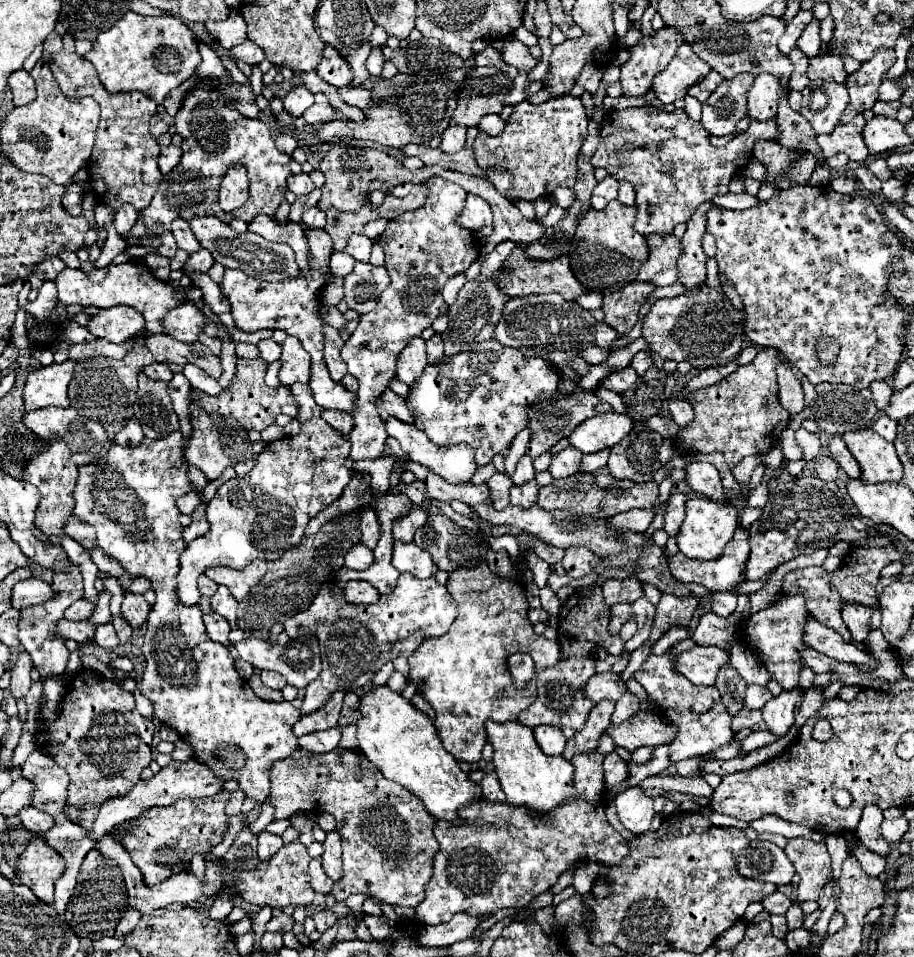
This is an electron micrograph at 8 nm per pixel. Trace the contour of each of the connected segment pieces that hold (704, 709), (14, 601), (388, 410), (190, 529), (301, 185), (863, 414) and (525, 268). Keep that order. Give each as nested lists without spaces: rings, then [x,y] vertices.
[[[665,652],[663,656],[649,656],[645,664],[635,672],[635,680],[647,690],[649,698],[665,712],[671,724],[677,726],[677,738],[669,745],[670,760],[681,762],[693,756],[703,756],[719,746],[731,742],[731,718],[719,698],[717,688],[695,686],[685,676],[673,670],[675,656]]]
[[[29,578],[29,580],[21,580],[15,584],[13,594],[11,594],[11,606],[21,610],[33,604],[43,604],[49,598],[51,598],[51,584],[39,578]]]
[[[385,390],[383,396],[377,402],[377,410],[381,420],[389,420],[389,418],[397,418],[405,424],[413,424],[413,412],[409,412],[407,404],[403,398],[399,398],[395,392]]]
[[[199,490],[199,500],[201,504],[195,508],[195,512],[191,514],[191,524],[183,530],[183,538],[185,542],[193,542],[195,538],[203,536],[207,530],[209,530],[209,522],[205,520],[205,498],[203,498],[203,492]]]
[[[293,174],[287,180],[287,188],[295,194],[309,194],[315,188],[315,184],[311,182],[309,174]]]
[[[790,366],[790,368],[799,376],[801,384],[803,384],[805,410],[801,414],[797,414],[797,416],[791,418],[789,428],[797,430],[805,418],[813,418],[817,422],[817,426],[821,428],[821,432],[827,432],[827,434],[845,434],[845,432],[851,432],[851,430],[867,428],[875,420],[879,408],[875,406],[875,398],[871,394],[871,390],[857,390],[853,386],[847,386],[847,384],[829,384],[829,382],[813,386],[795,366]]]
[[[523,246],[513,248],[513,252],[505,260],[505,264],[501,266],[501,274],[497,276],[497,284],[507,294],[507,298],[515,298],[515,296],[523,298],[523,296],[529,296],[529,294],[557,292],[565,300],[575,300],[577,296],[581,296],[585,292],[581,288],[581,284],[577,282],[577,278],[573,276],[573,272],[569,268],[569,260],[529,260],[525,256],[515,258],[515,254],[525,254]]]

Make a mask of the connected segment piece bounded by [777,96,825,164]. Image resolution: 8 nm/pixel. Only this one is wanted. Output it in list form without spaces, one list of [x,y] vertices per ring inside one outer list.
[[[783,96],[779,102],[777,122],[779,122],[779,144],[783,144],[785,148],[799,148],[805,144],[807,152],[815,154],[819,164],[825,160],[825,158],[821,158],[821,148],[815,142],[811,126],[799,112],[793,112],[789,108],[787,96]]]

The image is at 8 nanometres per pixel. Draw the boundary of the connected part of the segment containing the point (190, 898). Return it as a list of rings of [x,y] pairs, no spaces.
[[[109,834],[101,836],[97,842],[95,842],[95,848],[101,852],[101,856],[117,862],[117,866],[121,868],[121,874],[123,874],[123,880],[125,880],[125,886],[127,886],[127,892],[129,892],[129,904],[133,908],[137,908],[141,914],[151,914],[153,910],[157,908],[165,908],[167,904],[173,904],[173,902],[183,902],[183,904],[189,904],[189,902],[197,902],[201,896],[207,896],[207,898],[213,898],[217,896],[217,892],[221,892],[225,888],[223,880],[221,880],[221,872],[223,872],[223,864],[219,856],[213,856],[213,854],[207,854],[205,856],[205,880],[201,882],[193,872],[179,872],[177,876],[171,876],[169,880],[157,884],[157,886],[147,886],[141,878],[141,872],[139,868],[133,864],[133,860],[129,858],[129,854],[125,852],[125,848],[115,840],[111,838]]]

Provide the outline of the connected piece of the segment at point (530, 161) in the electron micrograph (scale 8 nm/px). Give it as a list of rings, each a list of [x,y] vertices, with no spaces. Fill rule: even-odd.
[[[563,94],[559,98],[551,98],[549,102],[541,104],[541,106],[533,106],[527,100],[517,104],[509,124],[505,126],[501,136],[489,136],[485,132],[479,132],[477,140],[473,142],[473,150],[477,156],[477,162],[481,164],[481,168],[487,170],[489,180],[493,182],[493,186],[507,198],[521,198],[521,200],[529,200],[535,202],[537,198],[549,196],[557,186],[565,186],[565,188],[573,188],[575,186],[575,176],[577,176],[577,156],[581,150],[581,144],[585,140],[585,132],[587,132],[587,114],[585,108],[581,104],[579,98],[571,96],[571,94]],[[495,166],[503,166],[505,172],[499,172]]]

